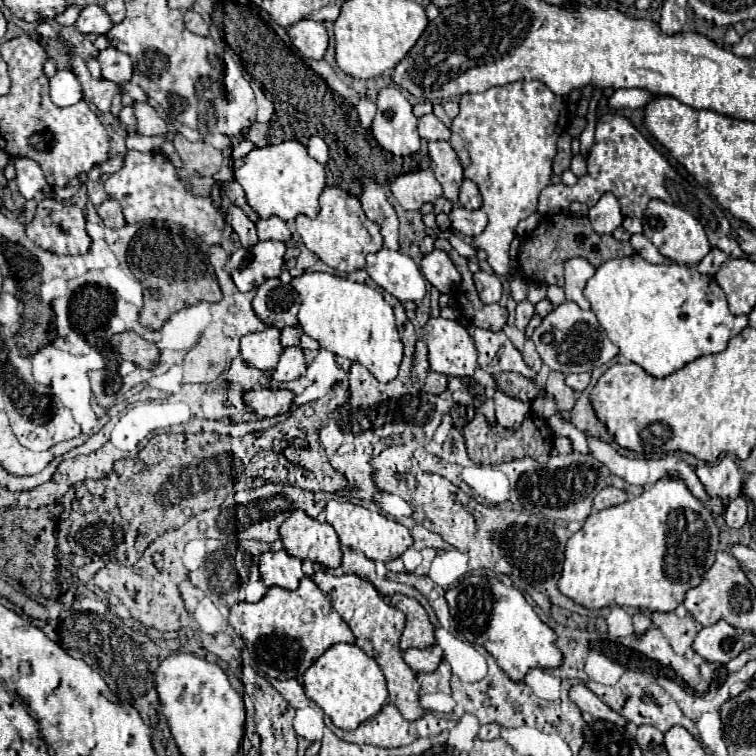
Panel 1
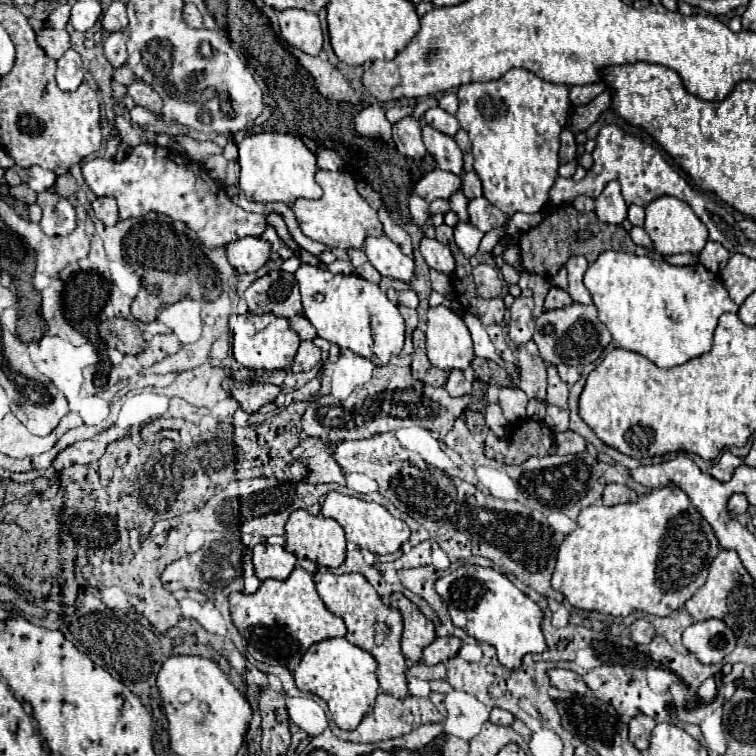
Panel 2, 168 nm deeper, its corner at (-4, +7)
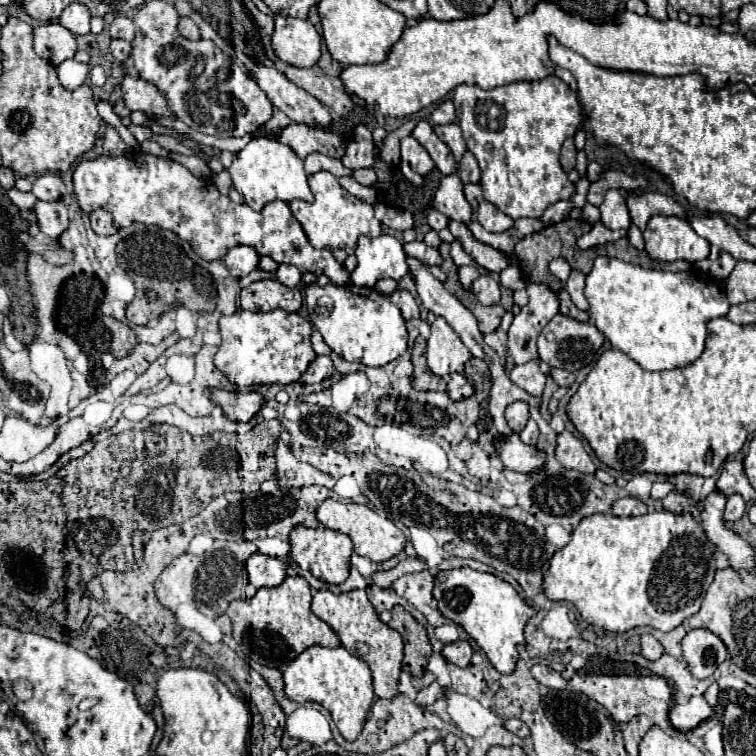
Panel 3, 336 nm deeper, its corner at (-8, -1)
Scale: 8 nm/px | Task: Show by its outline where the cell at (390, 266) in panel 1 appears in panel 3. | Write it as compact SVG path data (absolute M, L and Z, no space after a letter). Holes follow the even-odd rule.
M391 235L359 237L357 269L351 273L351 281L359 287L373 287L379 279L401 281L407 275L403 245Z

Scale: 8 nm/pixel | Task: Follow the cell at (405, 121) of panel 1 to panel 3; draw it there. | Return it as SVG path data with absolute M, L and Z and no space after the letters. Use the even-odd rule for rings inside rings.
M413 135L401 139L401 159L405 159L411 165L411 169L417 171L419 175L427 175L435 167L429 153L421 147L421 143Z

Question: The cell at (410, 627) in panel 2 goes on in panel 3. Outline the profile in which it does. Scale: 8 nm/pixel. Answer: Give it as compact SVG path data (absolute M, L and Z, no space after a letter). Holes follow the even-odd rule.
M395 607L391 613L393 613L393 617L391 617L389 625L399 629L403 635L407 635L403 671L409 671L413 677L421 677L425 673L427 661L429 661L429 657L433 653L431 643L429 643L429 635L427 635L425 627L419 625L411 617L411 613L405 611L403 607Z

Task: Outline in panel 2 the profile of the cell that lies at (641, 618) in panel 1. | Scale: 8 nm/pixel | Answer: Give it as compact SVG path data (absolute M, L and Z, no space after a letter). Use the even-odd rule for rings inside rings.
M637 619L633 625L631 625L631 639L635 643L649 643L651 639L655 637L655 629L649 621L645 619Z

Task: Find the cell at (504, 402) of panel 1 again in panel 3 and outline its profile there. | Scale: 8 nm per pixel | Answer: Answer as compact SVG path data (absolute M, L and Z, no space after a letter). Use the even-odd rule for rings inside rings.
M515 401L515 403L511 403L511 405L507 407L507 411L505 411L505 419L507 419L509 427L511 427L515 433L519 433L519 431L525 427L527 419L529 419L527 403L525 403L525 401Z

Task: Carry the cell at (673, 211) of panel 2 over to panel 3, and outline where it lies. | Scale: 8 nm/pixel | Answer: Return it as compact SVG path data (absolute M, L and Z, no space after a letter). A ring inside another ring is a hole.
M653 215L643 231L645 251L657 261L701 261L709 255L709 243L681 217Z

